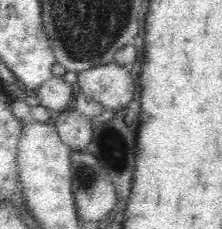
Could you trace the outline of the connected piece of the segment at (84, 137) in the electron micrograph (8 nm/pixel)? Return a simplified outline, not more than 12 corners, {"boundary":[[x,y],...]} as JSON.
{"boundary":[[70,107],[52,118],[60,139],[88,149],[92,122]]}

